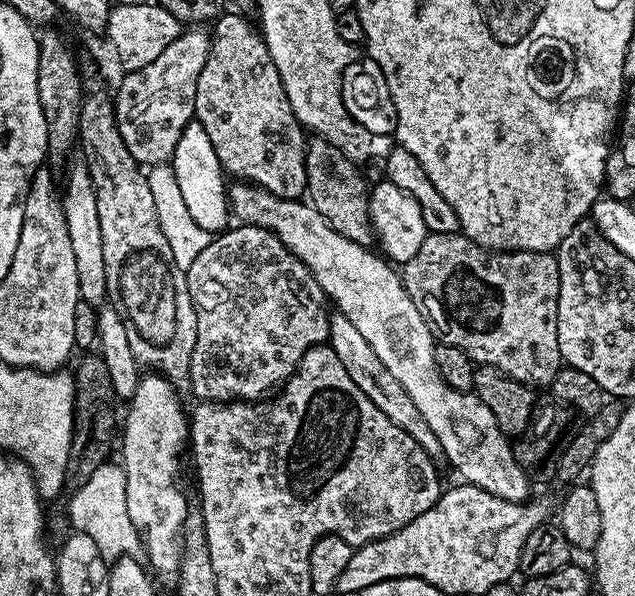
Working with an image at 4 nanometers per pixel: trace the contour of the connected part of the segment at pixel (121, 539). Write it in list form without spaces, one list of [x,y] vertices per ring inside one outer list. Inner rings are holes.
[[[110,462],[99,463],[92,478],[72,492],[68,517],[73,531],[82,532],[88,538],[92,538],[92,542],[96,542],[96,550],[100,550],[102,557],[108,562],[113,562],[121,560],[123,556],[137,557],[143,543],[132,518],[128,516],[126,469],[118,462],[106,463]]]

